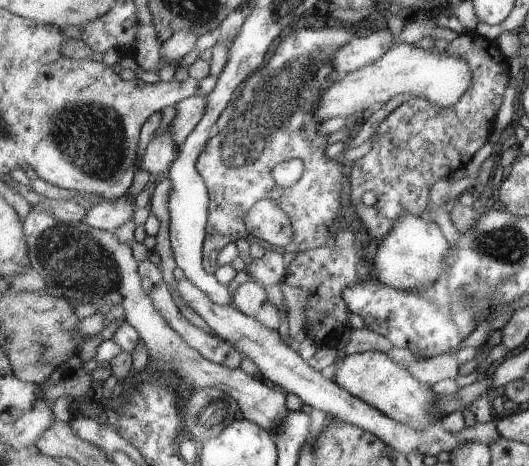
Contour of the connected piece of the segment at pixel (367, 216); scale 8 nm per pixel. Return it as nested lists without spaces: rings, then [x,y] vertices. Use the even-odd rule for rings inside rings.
[[[475,30],[459,34],[454,41],[449,43],[447,50],[466,58],[471,63],[474,83],[469,92],[459,104],[449,108],[443,108],[432,101],[419,98],[404,102],[385,118],[374,135],[375,142],[372,150],[356,161],[352,169],[351,200],[364,225],[364,232],[369,234],[371,242],[375,245],[390,234],[397,221],[405,214],[413,213],[425,217],[429,211],[433,187],[441,179],[446,179],[457,170],[469,166],[471,160],[477,156],[477,152],[491,140],[497,114],[503,106],[505,92],[511,82],[509,58],[505,56],[496,39],[485,38]]]

